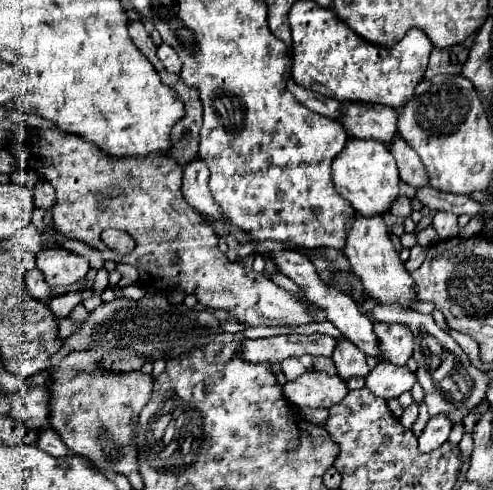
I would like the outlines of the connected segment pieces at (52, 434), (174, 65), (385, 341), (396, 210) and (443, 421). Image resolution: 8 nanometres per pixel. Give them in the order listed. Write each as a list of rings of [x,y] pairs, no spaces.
[[[52,427],[40,431],[36,445],[38,445],[42,451],[46,451],[48,455],[54,455],[54,457],[64,457],[64,455],[68,453],[68,447],[64,447],[60,435],[56,435],[56,431],[52,431]]]
[[[162,43],[162,45],[158,47],[158,57],[160,57],[162,65],[164,65],[170,73],[180,75],[180,67],[182,67],[182,63],[180,63],[176,51],[174,51],[172,47],[168,47],[168,43]]]
[[[374,323],[374,333],[382,345],[382,359],[404,365],[412,355],[412,331],[400,323]]]
[[[396,197],[396,203],[392,203],[390,213],[392,213],[392,215],[398,215],[398,217],[408,217],[408,215],[412,213],[410,199],[408,199],[408,197]]]
[[[434,415],[430,417],[430,421],[426,423],[422,435],[418,437],[418,447],[420,451],[434,451],[436,447],[440,447],[444,443],[444,439],[448,439],[452,429],[452,421],[448,419],[448,415]]]

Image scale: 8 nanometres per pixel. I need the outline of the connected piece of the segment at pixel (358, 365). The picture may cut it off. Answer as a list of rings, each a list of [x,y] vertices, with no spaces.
[[[336,339],[336,347],[332,353],[332,361],[338,367],[338,377],[340,379],[350,379],[350,377],[364,377],[368,375],[368,365],[366,357],[358,351],[356,345],[352,345],[346,339]]]

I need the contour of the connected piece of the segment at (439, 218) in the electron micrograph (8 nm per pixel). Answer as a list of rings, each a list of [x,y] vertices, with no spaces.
[[[438,211],[436,217],[434,217],[434,221],[432,221],[432,227],[436,229],[436,233],[438,233],[440,239],[452,239],[458,233],[456,215],[448,213],[448,211]]]

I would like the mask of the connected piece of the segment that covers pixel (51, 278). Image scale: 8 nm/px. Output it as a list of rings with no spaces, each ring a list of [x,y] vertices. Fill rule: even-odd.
[[[62,247],[58,249],[42,249],[36,257],[38,269],[44,273],[44,279],[50,289],[66,287],[78,283],[88,273],[88,259],[82,255],[74,255]]]

